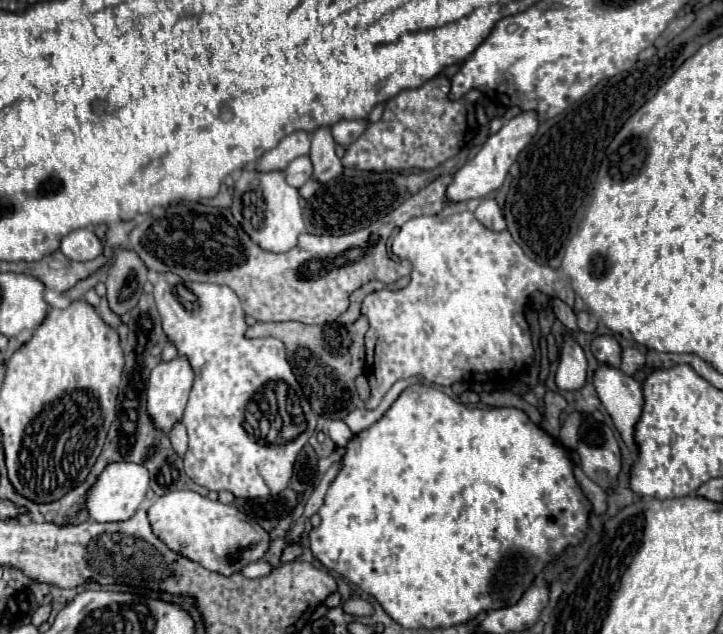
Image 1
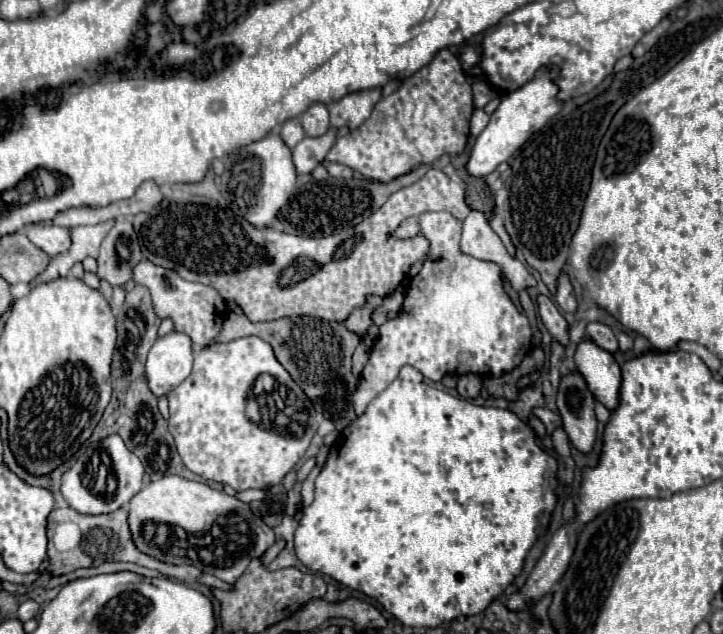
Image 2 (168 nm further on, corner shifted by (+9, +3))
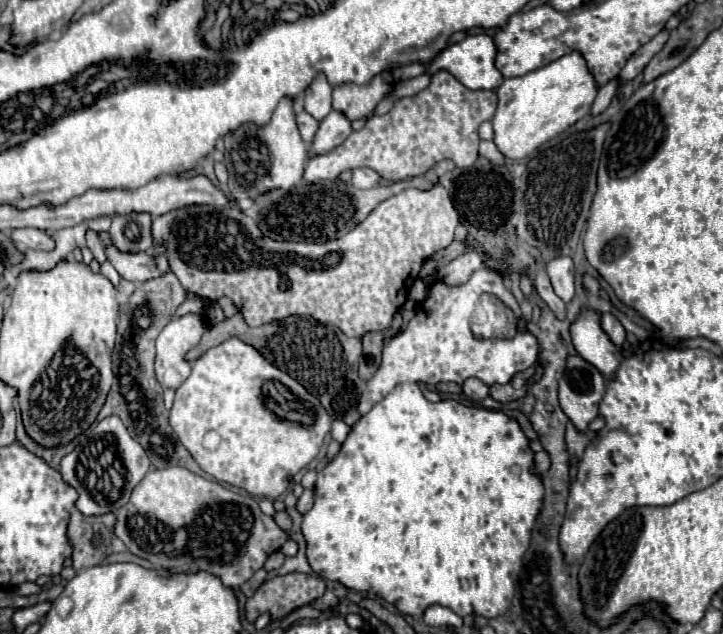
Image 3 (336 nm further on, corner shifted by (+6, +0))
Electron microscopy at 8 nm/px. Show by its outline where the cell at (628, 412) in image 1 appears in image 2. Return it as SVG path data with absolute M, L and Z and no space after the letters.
M584 340L578 346L574 360L594 398L608 410L614 410L618 406L618 392L622 384L622 372L614 356L598 348L592 340Z

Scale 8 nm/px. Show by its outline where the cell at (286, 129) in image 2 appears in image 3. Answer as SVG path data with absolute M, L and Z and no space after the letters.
M301 111L297 115L297 125L299 125L299 131L301 131L301 137L305 143L311 143L313 141L313 135L317 133L317 127L319 127L319 121L313 119L307 111Z

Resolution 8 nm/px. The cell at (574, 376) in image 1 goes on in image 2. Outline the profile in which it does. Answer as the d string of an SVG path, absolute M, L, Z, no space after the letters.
M538 296L538 312L540 312L542 324L548 328L550 336L558 344L568 346L570 344L570 340L568 340L568 324L566 324L564 316L560 314L558 306L548 296Z

